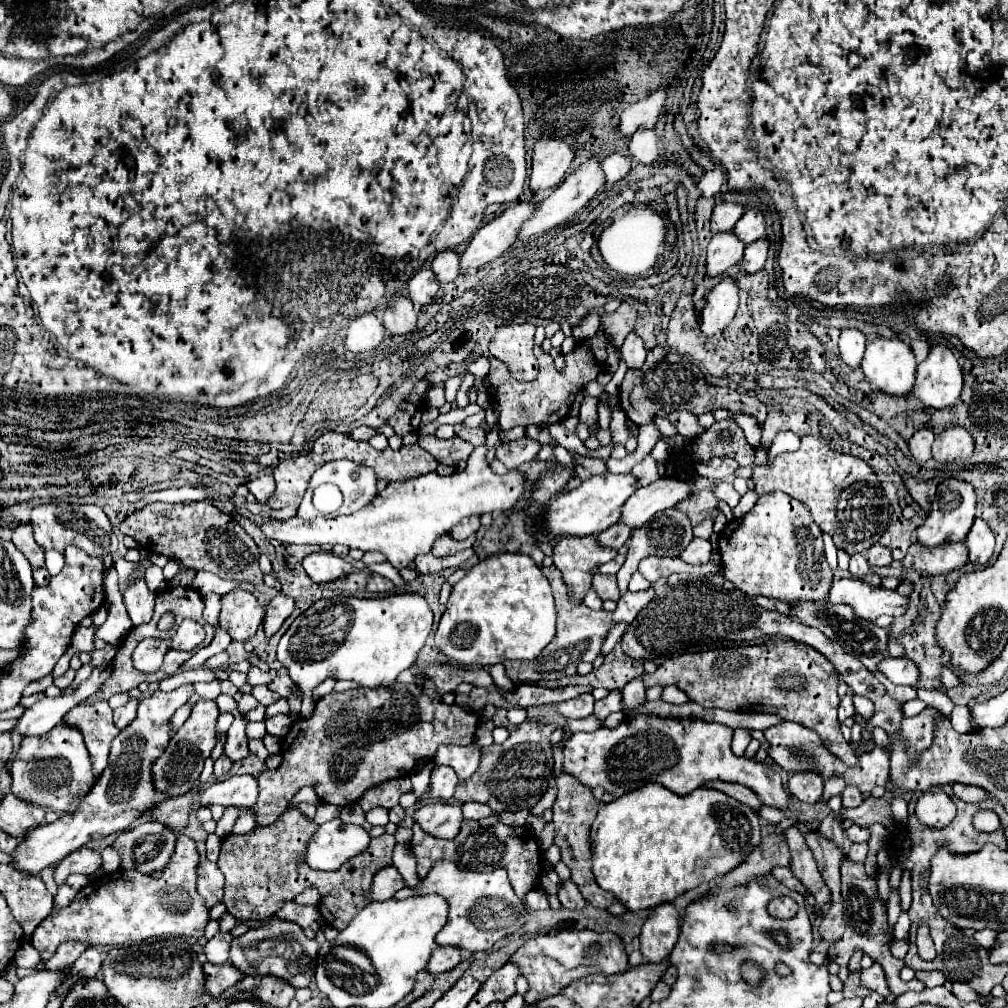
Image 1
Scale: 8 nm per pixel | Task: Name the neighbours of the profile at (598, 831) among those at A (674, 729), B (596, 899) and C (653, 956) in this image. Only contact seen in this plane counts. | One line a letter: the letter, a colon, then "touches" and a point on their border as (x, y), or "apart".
A: touches (662, 786)
B: touches (591, 858)
C: touches (662, 904)

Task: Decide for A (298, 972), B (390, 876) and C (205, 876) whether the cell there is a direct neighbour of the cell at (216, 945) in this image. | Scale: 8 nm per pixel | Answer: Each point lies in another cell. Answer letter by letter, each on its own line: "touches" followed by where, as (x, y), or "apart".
A: touches (229, 949)
B: apart
C: apart

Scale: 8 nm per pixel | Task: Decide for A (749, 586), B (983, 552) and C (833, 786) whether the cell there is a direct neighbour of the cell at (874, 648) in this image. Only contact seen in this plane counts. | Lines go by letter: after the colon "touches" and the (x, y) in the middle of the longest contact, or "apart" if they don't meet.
A: touches (808, 601)
B: apart
C: apart

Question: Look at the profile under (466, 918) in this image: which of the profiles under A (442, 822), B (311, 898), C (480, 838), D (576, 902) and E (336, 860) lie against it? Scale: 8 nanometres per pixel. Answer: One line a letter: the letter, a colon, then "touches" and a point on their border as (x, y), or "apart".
A: apart
B: apart
C: touches (478, 871)
D: apart
E: apart

